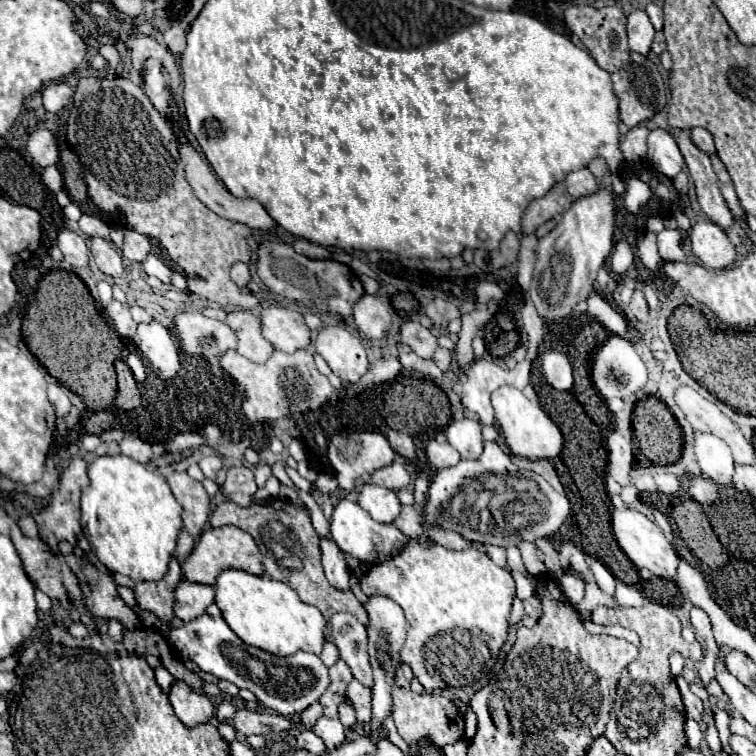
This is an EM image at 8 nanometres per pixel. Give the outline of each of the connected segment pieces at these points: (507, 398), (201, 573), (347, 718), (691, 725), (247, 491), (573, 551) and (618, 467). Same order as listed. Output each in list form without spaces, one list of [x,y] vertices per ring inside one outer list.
[[[502,385],[492,393],[492,407],[496,411],[496,423],[502,429],[508,447],[514,455],[528,459],[552,459],[562,451],[562,433],[544,413],[540,403],[532,403],[522,395],[520,389]]]
[[[224,525],[218,529],[208,529],[202,533],[200,541],[194,545],[192,553],[184,559],[182,571],[184,571],[184,579],[192,581],[192,583],[204,583],[204,585],[214,585],[216,577],[220,571],[224,569],[244,569],[252,575],[262,575],[264,567],[260,561],[260,549],[256,549],[256,543],[252,541],[252,537],[248,533],[244,533],[242,529],[234,527],[234,525]]]
[[[344,699],[338,707],[338,713],[340,713],[340,721],[346,729],[352,729],[356,725],[356,715],[354,715],[354,707],[350,705],[348,699]]]
[[[687,718],[685,721],[685,734],[687,737],[687,744],[690,748],[696,748],[699,746],[703,739],[703,734],[696,721]]]
[[[244,465],[232,467],[228,471],[226,483],[222,485],[222,491],[226,493],[226,497],[236,501],[238,505],[250,505],[256,489],[258,487],[256,487],[256,481],[254,481],[254,471],[244,467]]]
[[[566,543],[560,549],[560,565],[564,571],[578,571],[582,575],[588,575],[587,553],[583,549],[578,549],[574,543]]]
[[[614,431],[608,437],[608,465],[610,465],[610,477],[616,479],[620,485],[630,485],[632,459],[634,455],[632,455],[630,439]]]

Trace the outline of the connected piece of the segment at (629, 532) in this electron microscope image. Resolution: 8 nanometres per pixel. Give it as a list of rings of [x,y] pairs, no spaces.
[[[616,509],[612,513],[612,531],[614,531],[614,537],[620,545],[620,549],[628,555],[628,559],[638,569],[650,569],[654,575],[658,575],[662,579],[672,580],[676,577],[676,565],[678,565],[676,551],[652,519],[648,519],[646,515],[642,515],[640,511],[634,511],[634,509]]]

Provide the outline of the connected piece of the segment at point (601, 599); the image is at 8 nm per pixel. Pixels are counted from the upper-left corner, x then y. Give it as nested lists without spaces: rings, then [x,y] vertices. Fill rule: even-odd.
[[[586,583],[586,595],[584,595],[584,599],[580,603],[574,605],[574,609],[580,613],[582,619],[586,619],[592,613],[592,609],[596,609],[598,605],[616,607],[612,597],[608,593],[604,593],[596,583]]]

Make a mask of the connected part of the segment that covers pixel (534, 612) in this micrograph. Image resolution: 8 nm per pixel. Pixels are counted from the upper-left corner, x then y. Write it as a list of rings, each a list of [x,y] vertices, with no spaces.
[[[535,594],[532,597],[524,600],[524,610],[531,618],[539,618],[541,616],[541,602]]]

